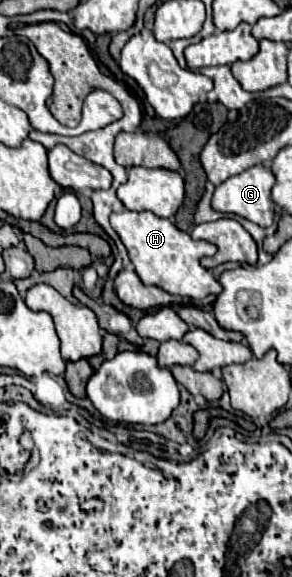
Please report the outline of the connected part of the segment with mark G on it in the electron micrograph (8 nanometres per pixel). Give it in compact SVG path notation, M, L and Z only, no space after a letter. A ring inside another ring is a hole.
M253 166L253 168L247 168L245 172L241 174L235 174L231 176L229 180L225 180L223 184L219 184L213 192L213 202L211 206L217 210L217 212L223 212L223 214L237 214L237 216L243 216L255 224L259 224L261 228L267 228L273 224L273 210L275 210L275 204L271 200L271 188L275 184L275 176L269 168L265 166Z

